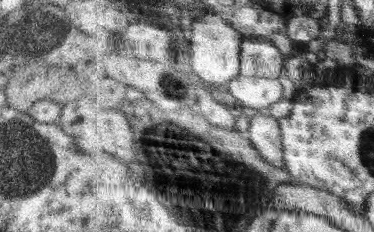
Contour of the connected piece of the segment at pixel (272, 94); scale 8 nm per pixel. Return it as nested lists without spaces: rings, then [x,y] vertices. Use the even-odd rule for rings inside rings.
[[[240,74],[226,88],[230,88],[230,93],[238,100],[243,107],[254,107],[254,109],[270,110],[270,108],[284,100],[284,84],[279,78],[255,78]]]

